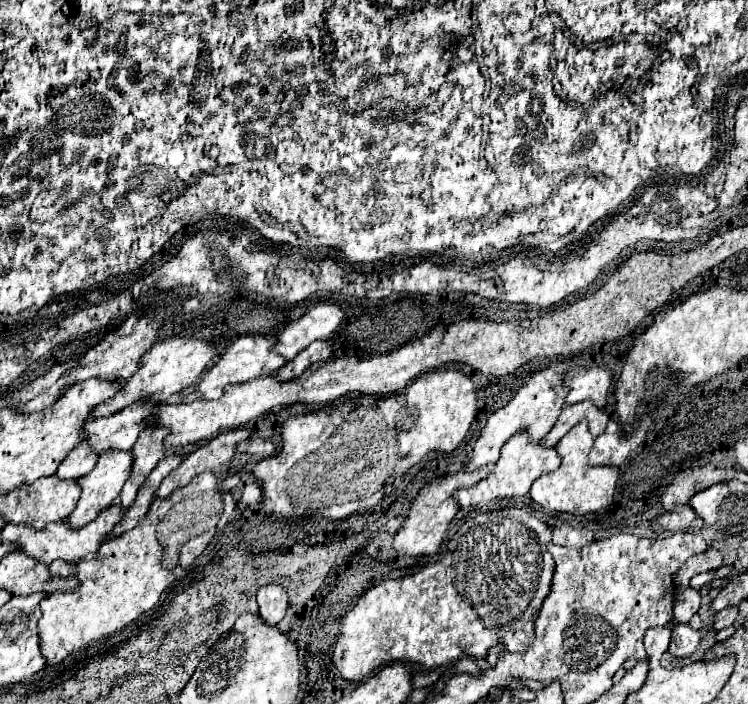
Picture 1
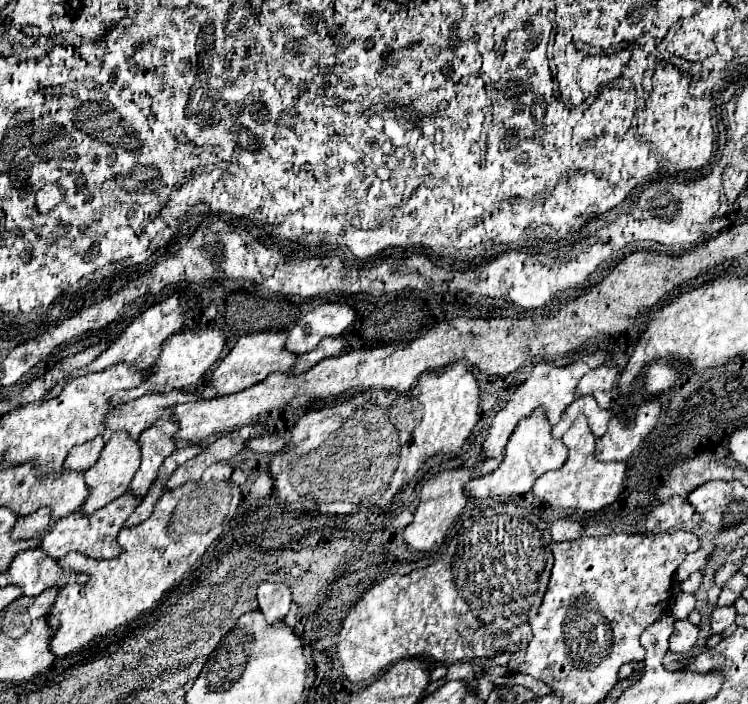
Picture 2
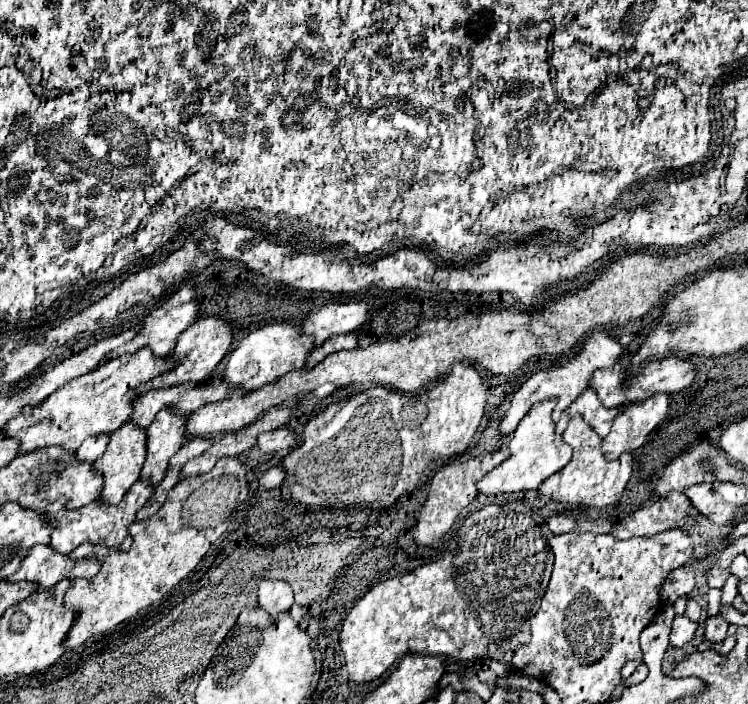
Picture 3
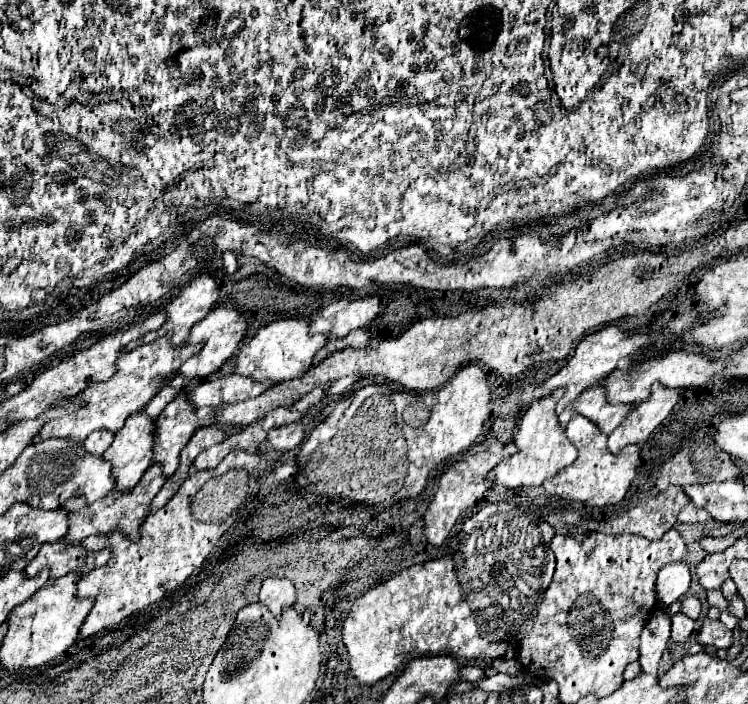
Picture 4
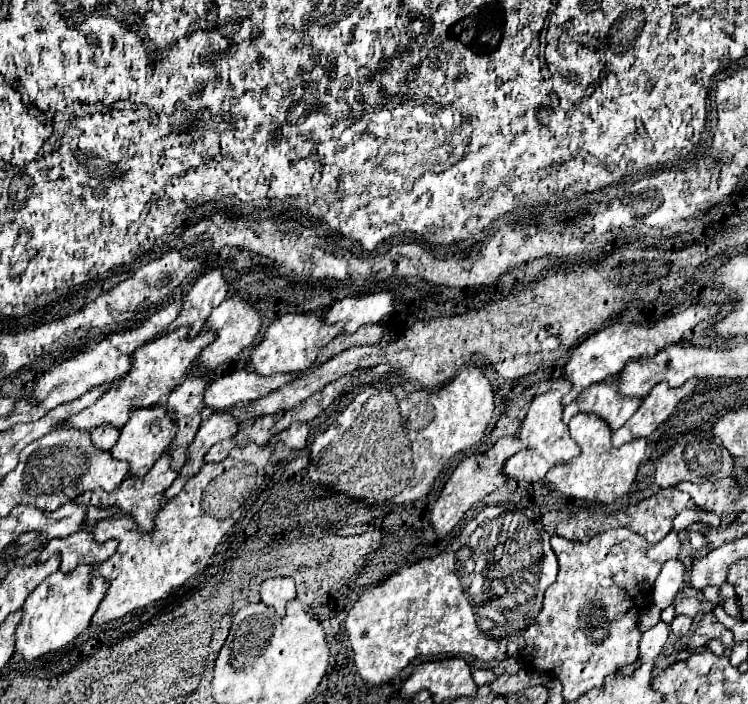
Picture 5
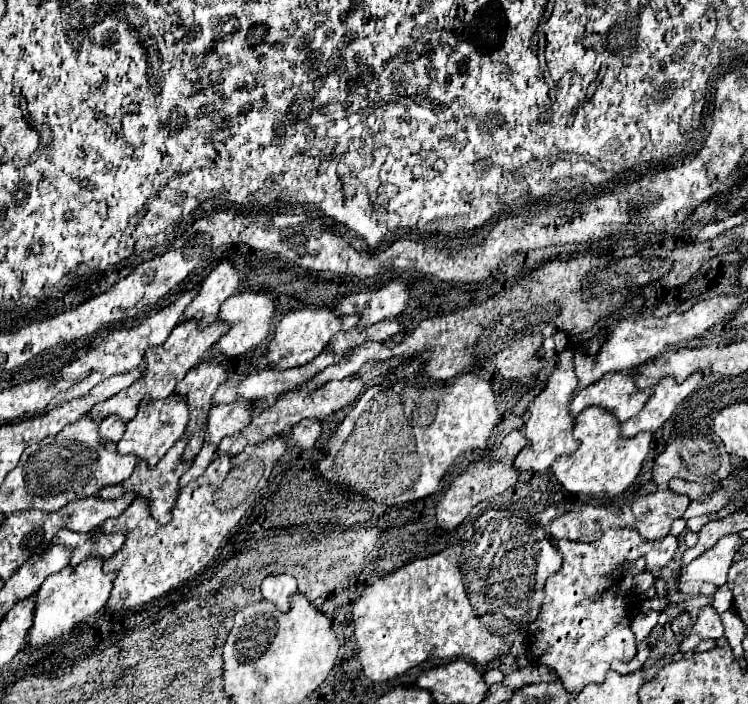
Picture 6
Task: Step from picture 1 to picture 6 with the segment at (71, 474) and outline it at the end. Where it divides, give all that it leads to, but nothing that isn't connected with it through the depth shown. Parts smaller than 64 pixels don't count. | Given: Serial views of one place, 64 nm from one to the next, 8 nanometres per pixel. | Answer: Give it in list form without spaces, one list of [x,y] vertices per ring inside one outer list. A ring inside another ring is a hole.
[[[108,416],[108,418],[104,418],[102,424],[100,424],[100,434],[102,434],[104,440],[108,440],[108,442],[118,442],[120,436],[124,434],[124,430],[126,430],[126,422],[120,420],[118,416]]]

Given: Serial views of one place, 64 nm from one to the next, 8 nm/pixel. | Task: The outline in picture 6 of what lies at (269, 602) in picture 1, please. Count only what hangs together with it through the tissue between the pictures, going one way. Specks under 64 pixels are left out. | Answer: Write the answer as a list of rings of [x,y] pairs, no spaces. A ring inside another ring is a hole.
[[[278,574],[278,576],[268,576],[262,582],[262,596],[268,602],[274,602],[280,610],[290,608],[290,596],[296,592],[296,578],[288,574]]]

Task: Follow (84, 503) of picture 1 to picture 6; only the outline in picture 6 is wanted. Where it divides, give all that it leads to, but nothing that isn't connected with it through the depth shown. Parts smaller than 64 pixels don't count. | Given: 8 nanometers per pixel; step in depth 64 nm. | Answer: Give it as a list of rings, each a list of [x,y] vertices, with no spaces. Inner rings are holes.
[[[172,394],[166,400],[154,400],[152,404],[142,404],[138,414],[128,422],[122,440],[118,442],[118,454],[136,454],[140,460],[148,460],[148,464],[156,464],[160,456],[164,456],[172,444],[186,432],[188,426],[188,406],[184,396]]]

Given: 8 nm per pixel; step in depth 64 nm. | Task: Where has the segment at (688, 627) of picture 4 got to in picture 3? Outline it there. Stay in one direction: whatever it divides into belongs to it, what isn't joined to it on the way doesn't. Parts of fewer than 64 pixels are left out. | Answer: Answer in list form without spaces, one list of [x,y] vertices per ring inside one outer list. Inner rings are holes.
[[[676,616],[674,622],[672,622],[672,634],[670,634],[670,644],[674,648],[682,648],[686,644],[692,642],[694,638],[694,632],[696,632],[696,622],[692,622],[690,618],[686,616]]]

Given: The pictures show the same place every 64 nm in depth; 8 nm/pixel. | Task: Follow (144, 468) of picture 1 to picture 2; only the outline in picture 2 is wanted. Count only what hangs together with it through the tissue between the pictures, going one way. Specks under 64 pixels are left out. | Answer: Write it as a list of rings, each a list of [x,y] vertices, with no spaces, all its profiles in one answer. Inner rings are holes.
[[[160,416],[156,424],[152,424],[152,428],[142,432],[140,436],[142,464],[130,484],[130,492],[136,494],[148,492],[148,488],[158,476],[158,468],[162,466],[164,458],[168,458],[178,448],[178,440],[174,438],[176,432],[178,432],[178,422],[164,416]]]

